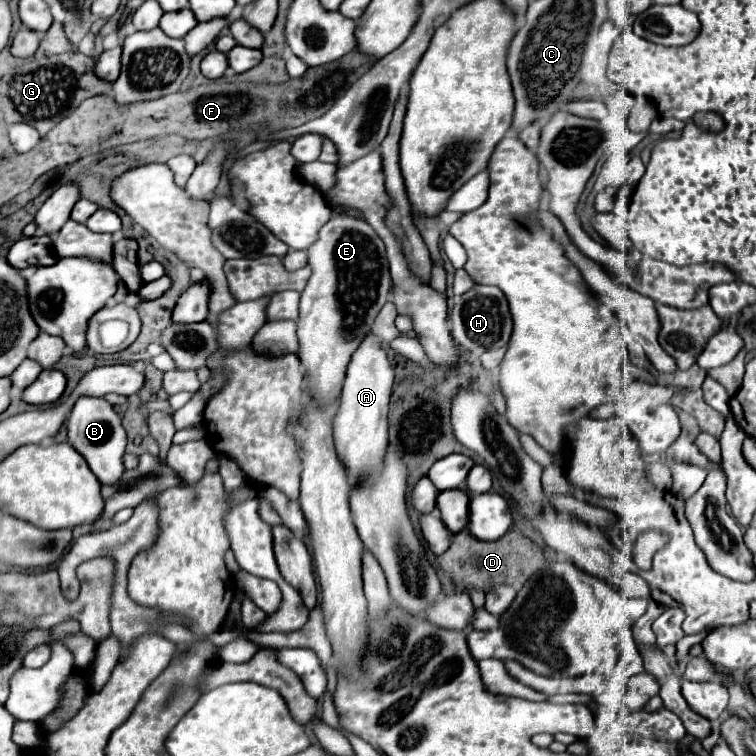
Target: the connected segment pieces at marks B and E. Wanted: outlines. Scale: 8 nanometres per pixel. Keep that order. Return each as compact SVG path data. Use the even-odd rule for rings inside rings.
M82 395L70 409L70 415L66 419L68 427L68 441L70 445L86 459L92 473L98 477L100 483L116 483L118 475L122 475L122 455L126 447L126 431L120 423L118 413L112 409L112 405L102 397L88 397Z
M332 215L332 219L320 229L318 241L314 243L314 247L308 249L308 265L312 267L312 277L308 279L308 285L300 297L298 357L304 369L306 383L310 383L310 391L314 391L314 395L326 395L326 399L332 399L342 391L342 381L346 377L346 363L350 361L354 347L358 347L358 343L370 333L378 311L388 301L392 279L382 239L366 221L348 215Z

